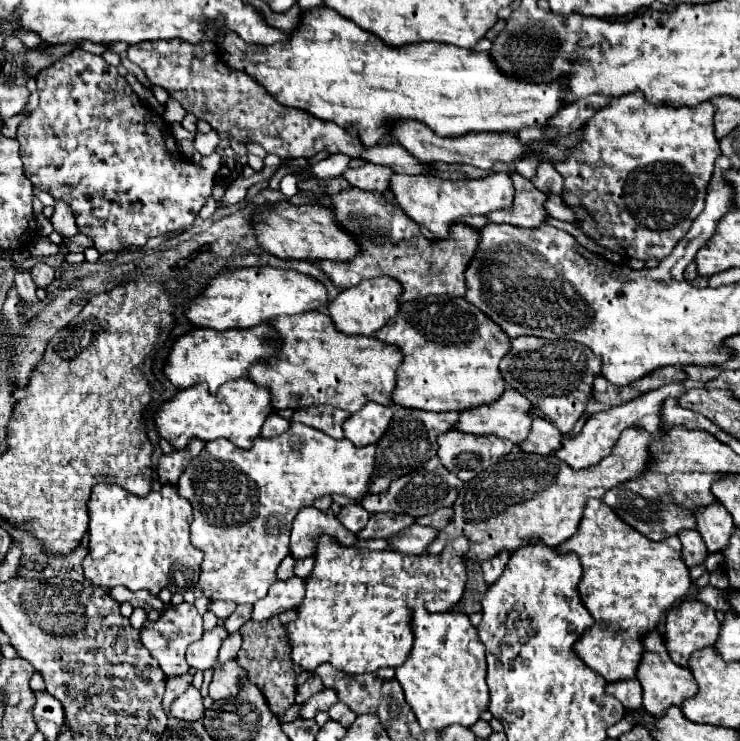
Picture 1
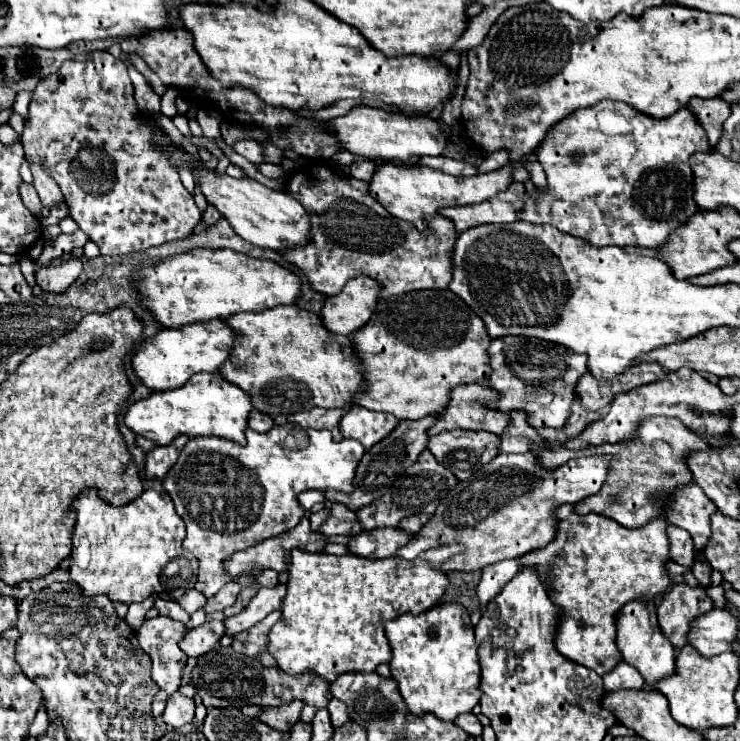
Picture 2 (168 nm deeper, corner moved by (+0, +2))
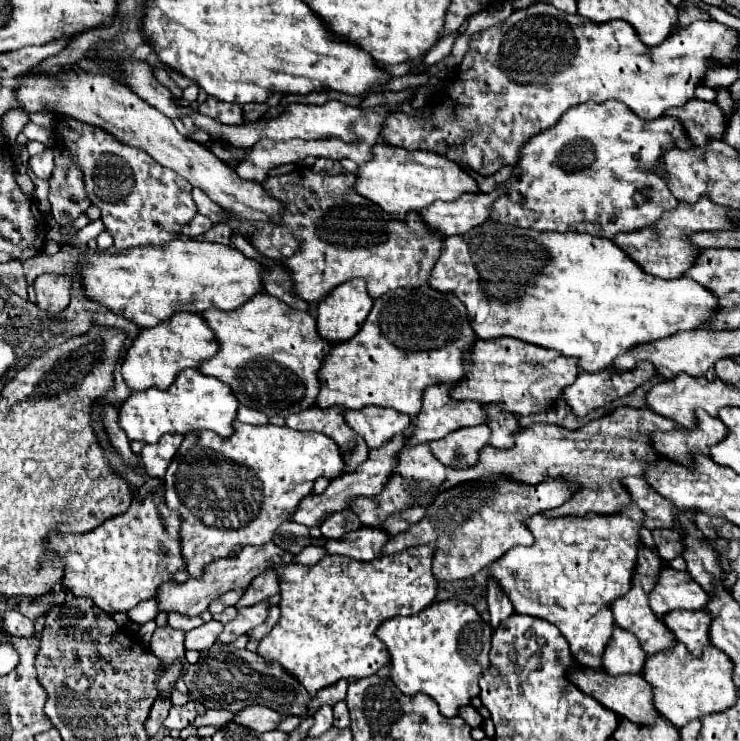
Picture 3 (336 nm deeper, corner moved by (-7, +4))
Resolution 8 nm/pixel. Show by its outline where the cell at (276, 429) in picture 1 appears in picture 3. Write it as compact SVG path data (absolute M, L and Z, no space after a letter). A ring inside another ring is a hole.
M240 406L238 410L238 420L240 422L246 422L246 424L268 424L268 416L264 412L256 412L252 408L246 408L246 406Z

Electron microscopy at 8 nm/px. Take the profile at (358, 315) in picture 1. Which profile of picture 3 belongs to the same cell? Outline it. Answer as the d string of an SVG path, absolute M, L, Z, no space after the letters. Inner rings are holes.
M350 280L340 284L326 296L316 310L318 332L330 342L350 340L370 314L372 298L366 290L366 280Z

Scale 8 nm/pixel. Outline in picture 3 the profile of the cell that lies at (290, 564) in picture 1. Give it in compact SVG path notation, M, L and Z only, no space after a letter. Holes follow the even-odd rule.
M266 572L266 576L258 576L258 580L254 580L254 584L250 584L250 588L244 590L244 596L236 604L236 608L252 606L252 604L266 600L266 598L272 598L276 594L280 594L278 578L274 576L274 572Z

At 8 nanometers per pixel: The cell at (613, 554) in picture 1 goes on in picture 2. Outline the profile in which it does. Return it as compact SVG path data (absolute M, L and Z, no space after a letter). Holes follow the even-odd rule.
M571 504L561 506L559 510L555 510L555 518L559 518L559 522L557 522L557 532L555 532L555 542L549 542L545 548L533 550L531 554L519 558L519 564L521 564L521 566L533 566L533 568L537 568L537 572L541 572L541 574L547 578L547 582L549 582L549 598L551 598L551 602L555 602L555 606L559 608L559 630L555 632L555 648L557 648L565 658L569 658L571 662L581 664L581 666L585 666L585 668L591 668L591 670L595 670L599 676L603 676L603 674L611 672L611 670L617 666L617 662L621 660L621 652L619 652L617 646L615 646L615 614L619 612L619 608L625 606L629 600L643 600L643 602L655 600L655 598L659 598L661 594L665 594L667 588L671 586L669 572L665 570L665 562L669 560L669 538L667 538L667 532L665 532L667 522L665 522L663 518L659 518L659 520L655 520L655 522L647 522L647 526L641 526L641 528L623 528L623 526L619 526L617 522L613 522L611 518L605 518L605 516L599 516L599 514L581 516L581 514L577 514L577 512L573 510Z

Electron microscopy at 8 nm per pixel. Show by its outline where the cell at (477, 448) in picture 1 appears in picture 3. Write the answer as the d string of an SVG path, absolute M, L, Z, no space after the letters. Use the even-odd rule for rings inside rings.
M486 424L458 428L442 440L430 442L430 450L442 464L458 470L462 466L474 466L478 462L480 450L488 444L488 438L490 428L486 428Z

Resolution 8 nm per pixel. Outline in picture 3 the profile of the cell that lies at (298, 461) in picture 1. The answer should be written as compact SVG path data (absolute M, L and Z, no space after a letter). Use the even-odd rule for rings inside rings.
M234 422L234 434L228 436L228 438L222 438L214 432L190 432L184 436L184 442L182 446L178 448L172 464L168 466L166 470L166 476L164 476L164 486L166 486L166 504L168 508L174 508L180 516L182 516L182 554L186 556L186 564L188 564L188 572L192 578L202 578L204 576L204 570L210 562L214 562L216 558L222 558L222 556L230 556L238 546L262 546L266 542L272 540L274 532L280 528L282 522L290 522L298 504L312 492L312 486L314 482L324 476L324 478L338 478L344 474L344 468L346 468L346 462L344 462L344 456L338 448L338 444L334 440L330 440L326 434L320 434L320 432L298 432L298 430L292 430L288 426L274 426L274 424L266 424L266 426L250 426L250 424L242 424L242 422Z

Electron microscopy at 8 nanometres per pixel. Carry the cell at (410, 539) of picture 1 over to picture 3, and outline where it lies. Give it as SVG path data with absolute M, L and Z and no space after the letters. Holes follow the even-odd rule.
M362 526L356 532L350 532L350 536L342 536L342 540L328 540L326 550L330 554L350 556L354 560L374 560L380 556L384 544L390 540L390 534L380 528L366 528Z

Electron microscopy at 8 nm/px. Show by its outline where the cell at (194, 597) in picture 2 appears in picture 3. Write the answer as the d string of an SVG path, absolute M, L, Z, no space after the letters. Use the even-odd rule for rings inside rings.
M268 542L268 544L262 544L258 548L250 546L250 548L242 548L236 556L226 556L226 558L218 558L214 560L214 564L210 564L210 568L206 568L206 576L202 580L198 578L188 578L184 584L164 584L160 590L158 590L158 608L164 610L164 612L180 612L180 614L186 614L186 616L198 616L202 614L212 600L216 600L218 596L222 596L224 592L228 590L234 590L234 588L248 588L250 582L264 574L266 570L274 570L282 564L290 564L294 562L294 554L282 550L280 546L276 546L274 542Z

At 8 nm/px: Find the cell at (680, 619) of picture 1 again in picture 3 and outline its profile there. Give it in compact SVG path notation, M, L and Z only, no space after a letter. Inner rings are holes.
M662 568L662 576L650 592L650 608L658 618L672 610L702 610L708 604L708 594L696 584L688 572Z

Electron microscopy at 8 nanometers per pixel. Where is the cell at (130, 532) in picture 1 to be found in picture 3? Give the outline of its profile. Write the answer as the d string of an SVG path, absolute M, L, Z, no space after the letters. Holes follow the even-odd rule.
M146 478L144 494L130 508L106 520L92 532L62 534L50 530L48 546L62 556L64 586L74 596L92 598L104 612L128 612L142 600L154 598L160 586L190 578L180 542L182 518L164 502L164 482Z

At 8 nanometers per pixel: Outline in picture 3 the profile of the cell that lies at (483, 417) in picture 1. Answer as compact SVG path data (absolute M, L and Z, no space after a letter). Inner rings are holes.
M438 384L434 388L426 388L424 392L424 404L422 404L422 412L416 418L416 430L410 436L408 444L428 444L432 440L440 440L442 436L446 436L448 432L454 432L458 428L464 426L476 426L476 424L486 424L488 416L482 404L478 402L458 402L450 396L452 386L450 384Z

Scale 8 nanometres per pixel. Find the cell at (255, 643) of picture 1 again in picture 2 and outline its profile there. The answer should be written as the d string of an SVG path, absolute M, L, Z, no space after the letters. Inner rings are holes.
M273 612L273 614L269 614L265 620L261 620L259 624L255 624L253 628L235 634L231 646L233 646L237 652L241 652L241 654L245 654L245 656L251 656L251 658L255 658L257 654L265 652L267 634L269 634L271 626L279 620L279 616L281 616L279 612Z

